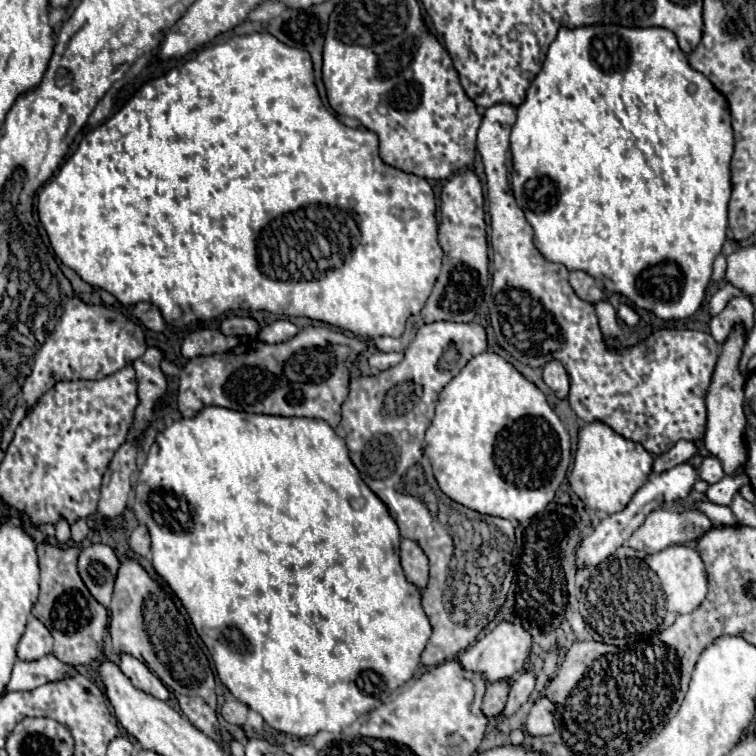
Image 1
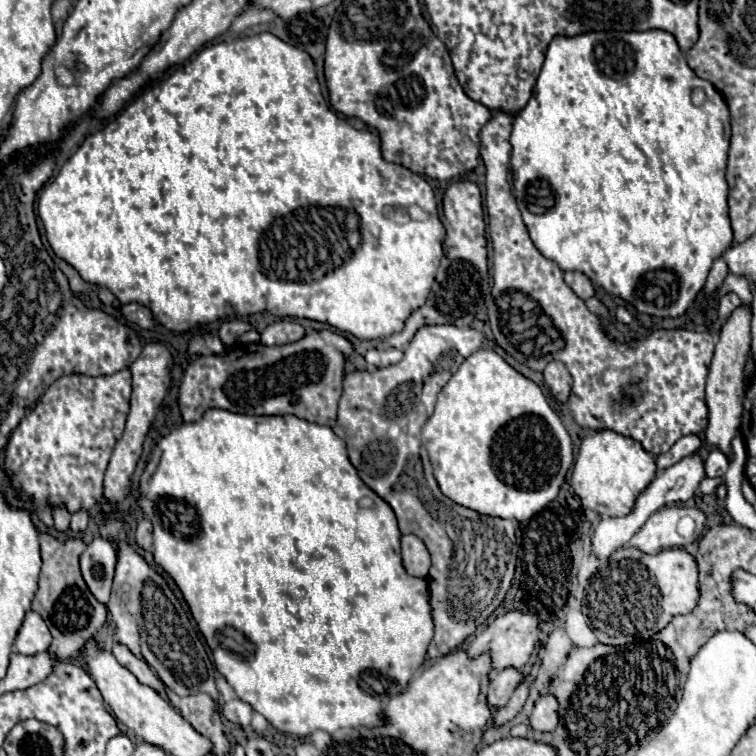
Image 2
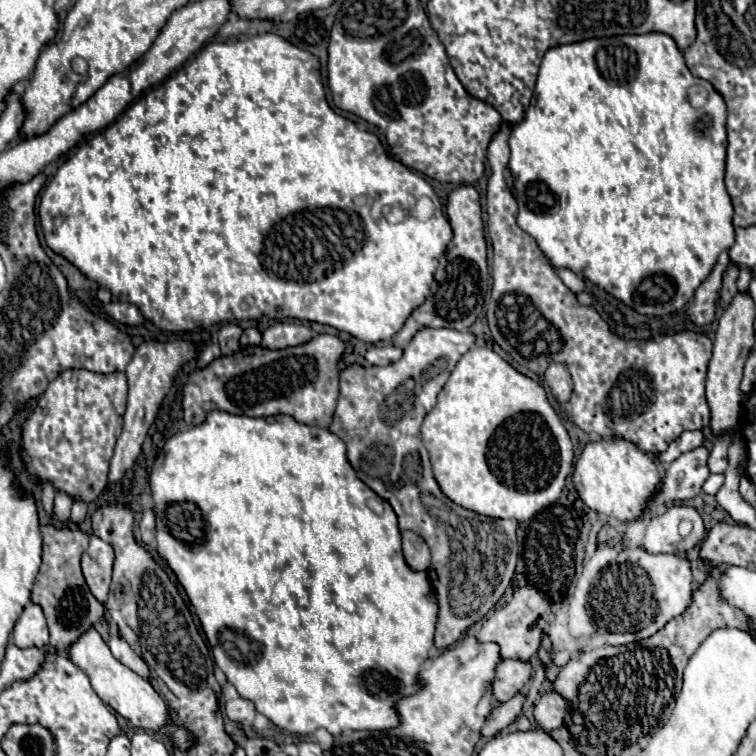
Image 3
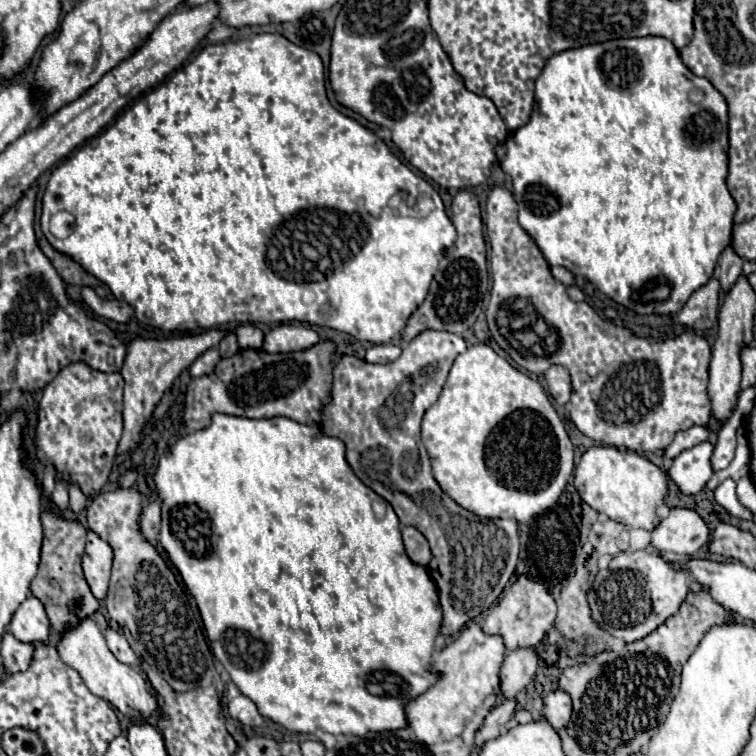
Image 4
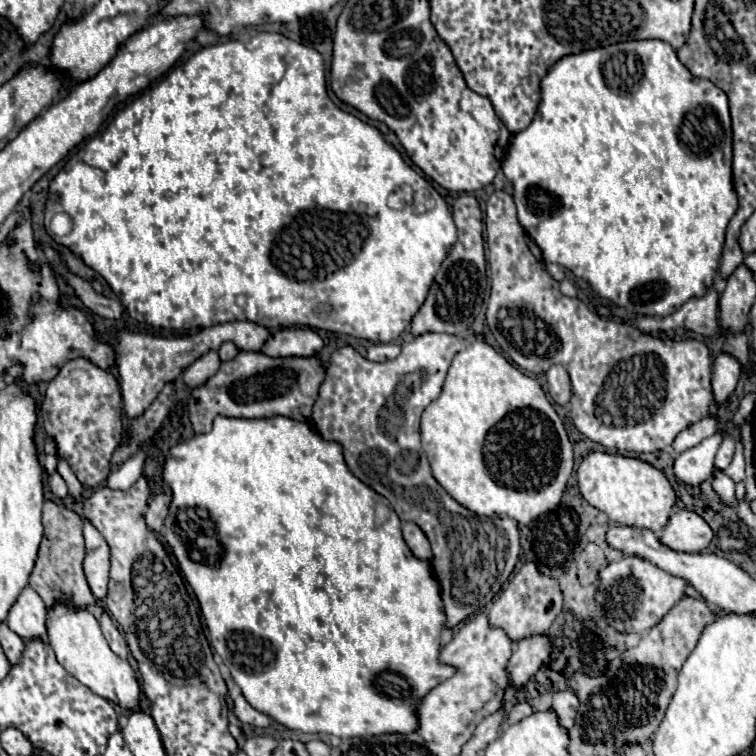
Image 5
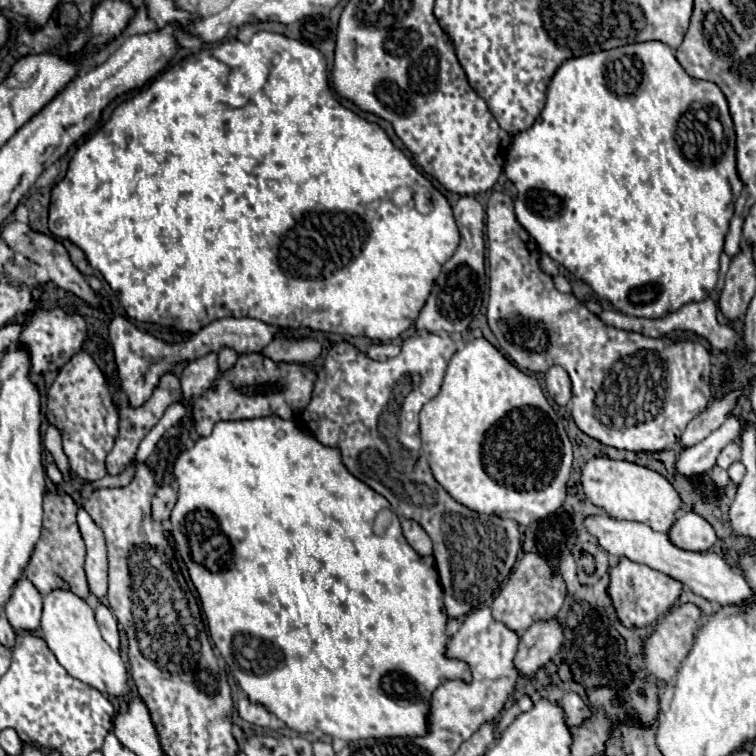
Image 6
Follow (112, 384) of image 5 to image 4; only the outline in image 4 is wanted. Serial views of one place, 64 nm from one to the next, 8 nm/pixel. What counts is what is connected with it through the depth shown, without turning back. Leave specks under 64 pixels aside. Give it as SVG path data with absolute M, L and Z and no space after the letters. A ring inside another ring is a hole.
M84 362L68 364L44 388L38 406L36 450L42 464L56 466L56 478L76 482L86 496L96 496L110 478L116 448L122 436L124 378L90 368Z

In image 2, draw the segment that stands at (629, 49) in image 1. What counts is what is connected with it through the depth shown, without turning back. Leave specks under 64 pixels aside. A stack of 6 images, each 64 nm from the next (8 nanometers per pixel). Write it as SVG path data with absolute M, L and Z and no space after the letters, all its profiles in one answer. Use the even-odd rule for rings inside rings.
M646 30L646 32L590 32L590 34L580 34L580 36L574 36L574 38L566 38L566 36L556 36L548 50L546 50L546 60L544 60L544 66L542 66L542 72L538 76L538 82L534 86L534 92L532 92L532 98L530 102L526 104L526 108L514 116L514 128L512 128L512 136L510 136L510 144L512 144L512 158L510 158L510 168L512 168L512 174L514 174L514 194L516 194L516 202L518 202L518 208L522 212L522 220L528 228L528 234L532 238L532 242L536 244L536 248L552 262L556 262L562 270L578 270L582 274L586 274L594 284L602 286L606 292L614 294L614 296L620 296L622 300L626 300L628 304L632 304L638 312L644 312L644 314L652 314L652 316L658 316L658 318L666 318L666 316L682 316L690 306L692 302L696 300L696 296L700 294L706 278L708 278L708 272L712 268L712 262L722 256L730 246L732 246L732 240L734 240L734 234L732 234L732 226L730 226L730 218L728 218L728 184L726 184L726 158L728 158L728 148L730 148L730 116L728 116L728 106L722 98L722 94L706 80L700 80L686 64L686 58L684 54L680 52L678 44L676 44L676 38L664 30ZM692 88L704 88L706 90L706 102L702 106L694 106L692 100L690 100L690 92Z

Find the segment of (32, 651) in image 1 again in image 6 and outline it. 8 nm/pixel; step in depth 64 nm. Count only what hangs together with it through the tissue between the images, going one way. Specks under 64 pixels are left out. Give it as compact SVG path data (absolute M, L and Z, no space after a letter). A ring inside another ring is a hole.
M20 576L20 580L14 584L12 596L8 598L8 604L4 606L4 612L10 626L16 632L36 630L40 626L42 596L26 576Z

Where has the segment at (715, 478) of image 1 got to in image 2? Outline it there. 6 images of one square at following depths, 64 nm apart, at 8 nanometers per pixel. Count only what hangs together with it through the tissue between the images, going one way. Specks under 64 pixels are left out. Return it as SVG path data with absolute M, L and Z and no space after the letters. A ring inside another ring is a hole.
M714 448L710 452L710 456L706 458L706 476L716 478L716 476L724 476L728 470L728 458L724 452L720 452L718 448Z

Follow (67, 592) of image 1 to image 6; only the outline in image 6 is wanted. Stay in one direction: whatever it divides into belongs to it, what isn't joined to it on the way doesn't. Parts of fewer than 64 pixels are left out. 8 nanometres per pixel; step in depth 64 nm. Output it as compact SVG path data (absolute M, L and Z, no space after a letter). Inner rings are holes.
M48 490L44 496L44 526L40 540L36 542L36 548L28 560L28 566L24 570L24 576L42 592L48 594L54 588L68 588L80 598L86 598L90 594L84 574L84 540L78 532L76 524L76 512L78 506L72 500L70 494L60 490Z

